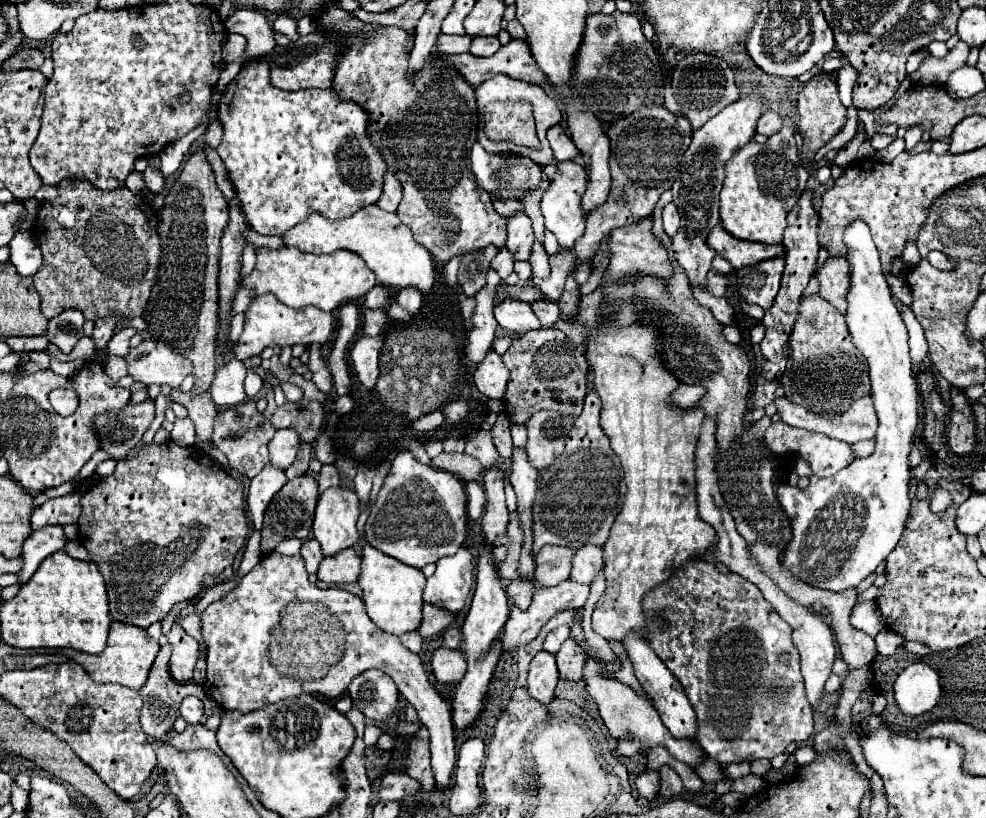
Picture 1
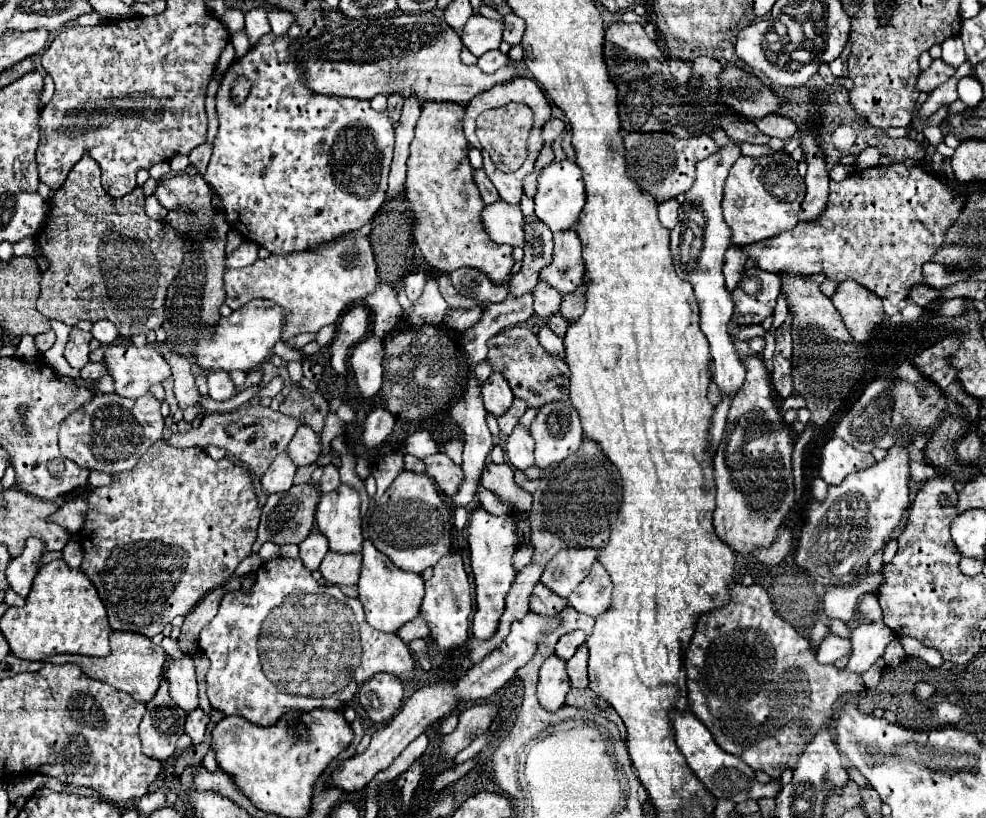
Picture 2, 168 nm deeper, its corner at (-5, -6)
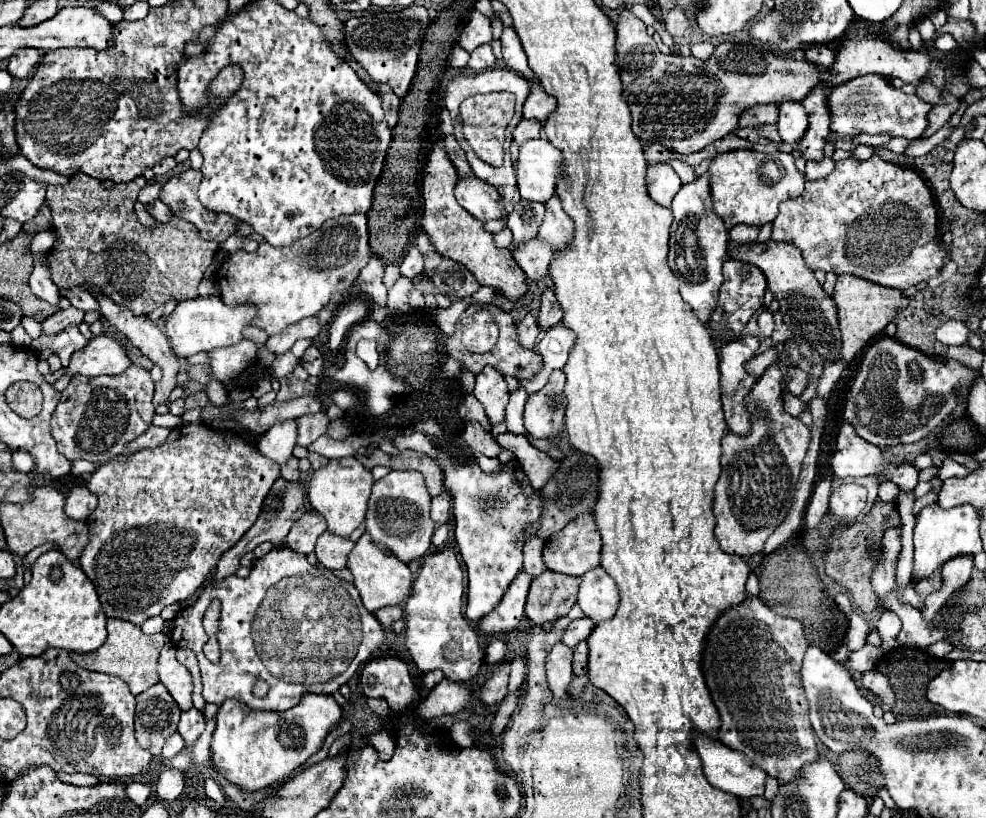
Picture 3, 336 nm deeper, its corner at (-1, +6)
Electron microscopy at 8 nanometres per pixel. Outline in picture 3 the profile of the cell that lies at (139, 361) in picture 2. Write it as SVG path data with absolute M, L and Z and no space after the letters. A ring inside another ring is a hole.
M99 335L93 337L83 351L75 351L71 355L69 365L65 367L67 377L85 375L85 377L97 377L97 375L119 375L131 365L131 359L127 357L125 349L111 337Z

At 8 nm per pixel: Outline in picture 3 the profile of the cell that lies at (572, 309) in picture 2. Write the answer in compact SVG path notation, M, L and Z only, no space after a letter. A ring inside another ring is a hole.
M545 289L545 293L541 295L541 309L539 309L539 317L537 317L539 329L547 331L553 325L557 325L561 319L563 319L563 311L555 299L553 289Z

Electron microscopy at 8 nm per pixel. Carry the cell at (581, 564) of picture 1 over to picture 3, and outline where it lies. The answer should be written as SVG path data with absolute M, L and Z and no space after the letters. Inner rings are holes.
M595 567L593 571L587 571L583 575L577 603L583 613L595 623L607 621L615 615L619 605L617 583L601 567Z

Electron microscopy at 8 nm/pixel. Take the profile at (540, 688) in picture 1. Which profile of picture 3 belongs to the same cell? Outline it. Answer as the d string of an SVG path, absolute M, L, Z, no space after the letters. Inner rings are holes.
M557 643L547 657L547 681L551 693L557 699L567 693L567 687L573 679L571 661L573 661L573 649L563 643Z

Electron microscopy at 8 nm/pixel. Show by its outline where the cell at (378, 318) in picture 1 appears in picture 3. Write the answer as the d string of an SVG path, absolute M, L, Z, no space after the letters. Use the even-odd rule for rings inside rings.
M371 257L369 263L363 267L361 275L357 277L357 285L359 289L375 303L379 303L381 307L387 307L387 289L383 285L383 261L377 257Z

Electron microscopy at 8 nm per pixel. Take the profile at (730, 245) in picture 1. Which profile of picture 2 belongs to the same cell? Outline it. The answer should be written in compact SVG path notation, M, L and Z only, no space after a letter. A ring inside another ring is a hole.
M891 163L887 167L877 165L861 169L849 175L845 181L831 181L829 203L817 221L797 223L791 231L739 249L749 255L749 259L755 259L757 267L763 271L789 271L793 275L823 273L827 279L837 283L851 279L881 299L889 299L893 305L897 305L907 297L913 285L923 283L921 265L931 261L931 255L941 247L945 231L957 219L965 199L967 193L957 193L947 181L939 179L935 173L931 175L925 167L917 165L907 169L903 163Z

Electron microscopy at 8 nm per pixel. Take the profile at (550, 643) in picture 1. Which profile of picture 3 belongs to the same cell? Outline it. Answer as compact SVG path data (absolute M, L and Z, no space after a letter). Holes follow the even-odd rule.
M583 617L583 619L577 619L573 623L569 623L565 635L563 635L563 643L567 647L575 647L579 641L585 641L591 631L595 629L595 623L589 619L589 617Z

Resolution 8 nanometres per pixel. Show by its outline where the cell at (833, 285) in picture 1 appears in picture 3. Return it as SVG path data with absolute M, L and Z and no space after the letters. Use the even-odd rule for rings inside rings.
M851 275L837 277L833 301L837 303L839 331L841 331L841 341L843 341L841 343L841 357L847 363L865 347L865 343L873 335L883 331L895 319L895 315L909 305L909 299L903 291L881 287L877 283L871 283L871 281L861 279L861 277L851 277Z

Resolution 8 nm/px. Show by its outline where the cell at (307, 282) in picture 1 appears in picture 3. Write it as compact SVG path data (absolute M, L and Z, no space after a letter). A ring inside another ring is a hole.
M363 213L341 215L289 247L261 243L255 253L231 253L217 273L219 297L225 305L253 305L257 309L253 325L271 337L287 325L317 315L335 291L347 291L359 277L359 271L367 265L369 257L367 217Z

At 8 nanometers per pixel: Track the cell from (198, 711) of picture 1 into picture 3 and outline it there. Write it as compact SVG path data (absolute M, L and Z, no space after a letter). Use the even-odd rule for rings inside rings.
M189 709L189 711L183 711L181 713L181 719L179 719L179 735L183 737L183 741L187 745L195 743L199 739L199 735L205 731L205 719L203 719L203 713L199 713L197 709Z

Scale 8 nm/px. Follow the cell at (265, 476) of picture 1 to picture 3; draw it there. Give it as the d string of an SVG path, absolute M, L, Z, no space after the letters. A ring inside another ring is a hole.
M295 419L279 421L275 423L259 441L259 451L267 457L273 459L275 463L283 465L291 457L291 451L297 443L297 423Z

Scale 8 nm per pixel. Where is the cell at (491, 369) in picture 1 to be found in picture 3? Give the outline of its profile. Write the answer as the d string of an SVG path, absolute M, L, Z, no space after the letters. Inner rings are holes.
M485 367L477 375L473 395L481 401L493 425L505 419L505 405L509 399L509 389L507 389L505 377L499 371L495 371L493 367Z

